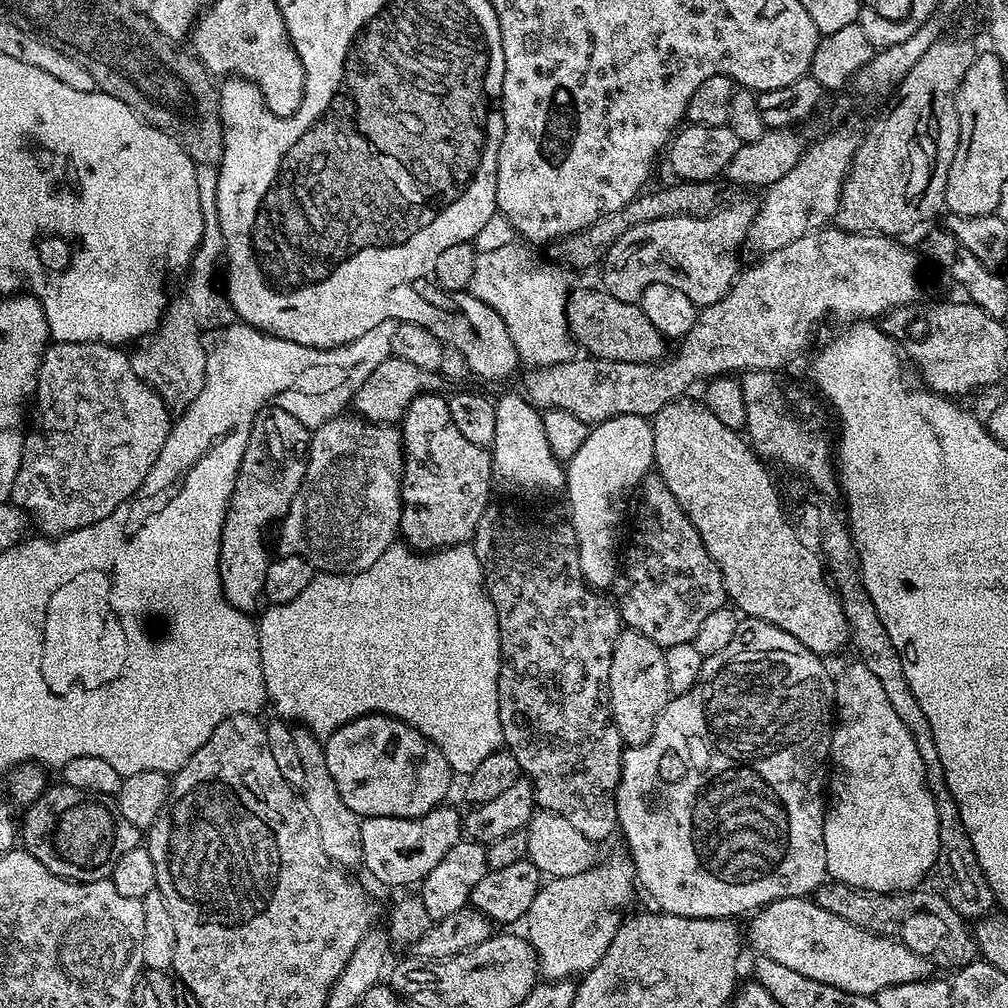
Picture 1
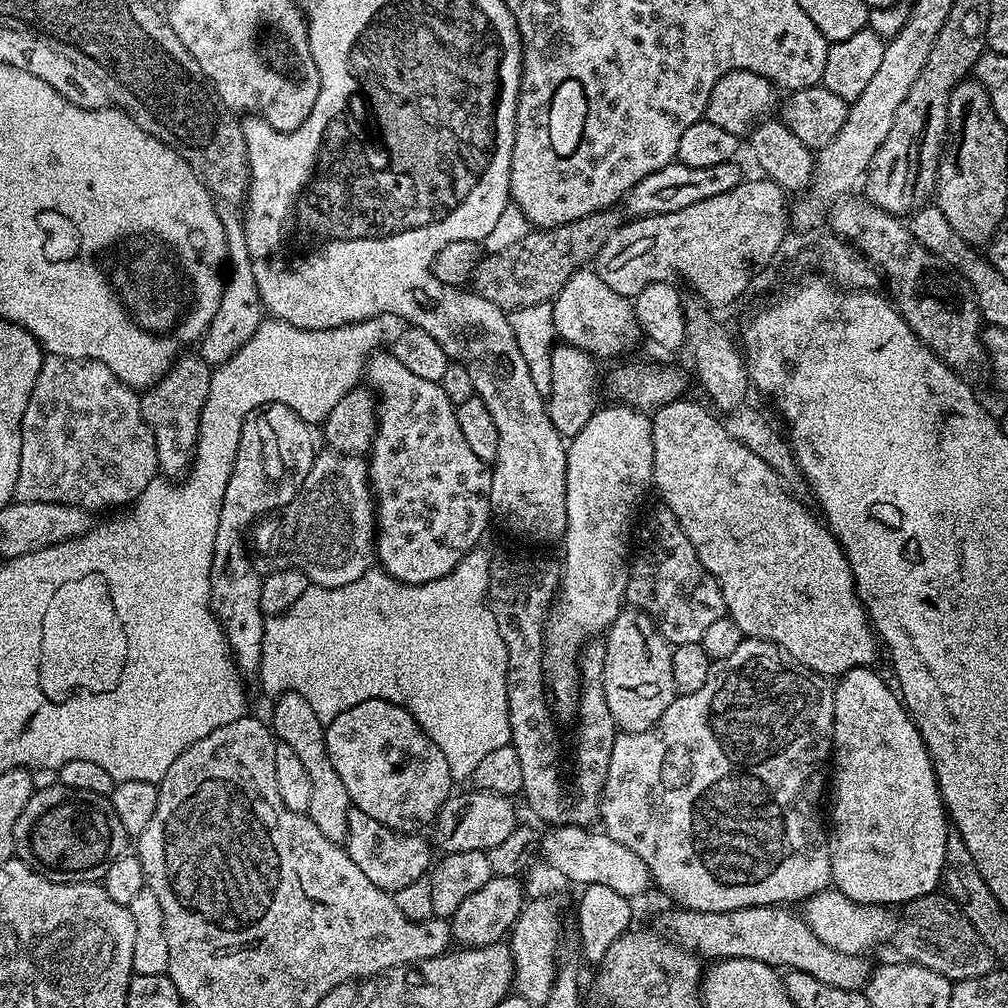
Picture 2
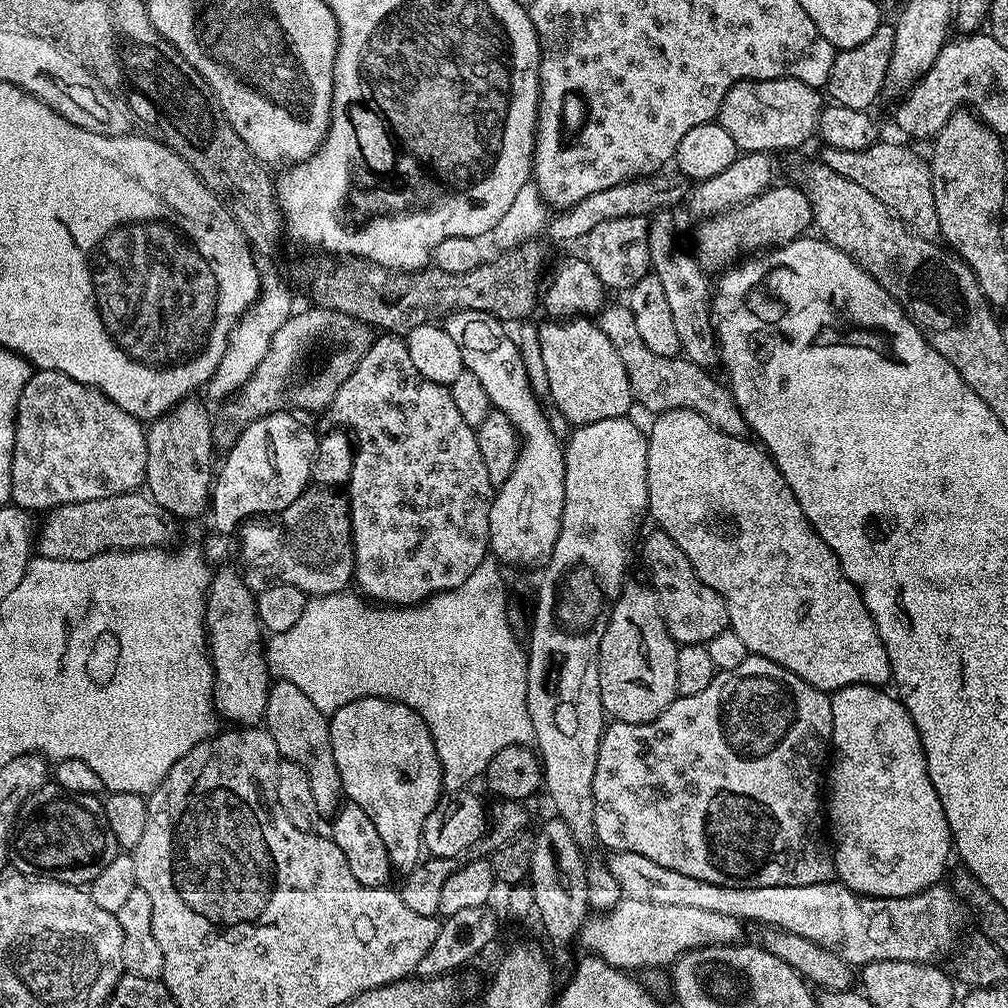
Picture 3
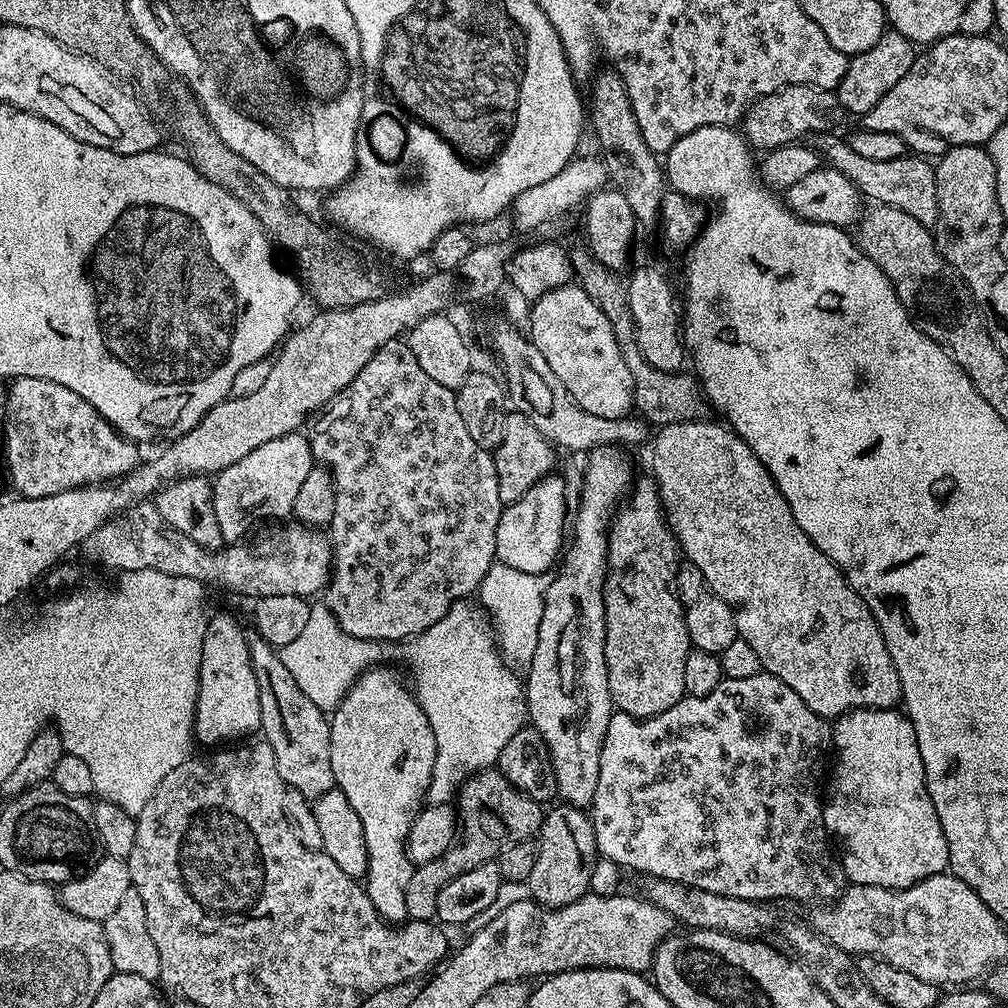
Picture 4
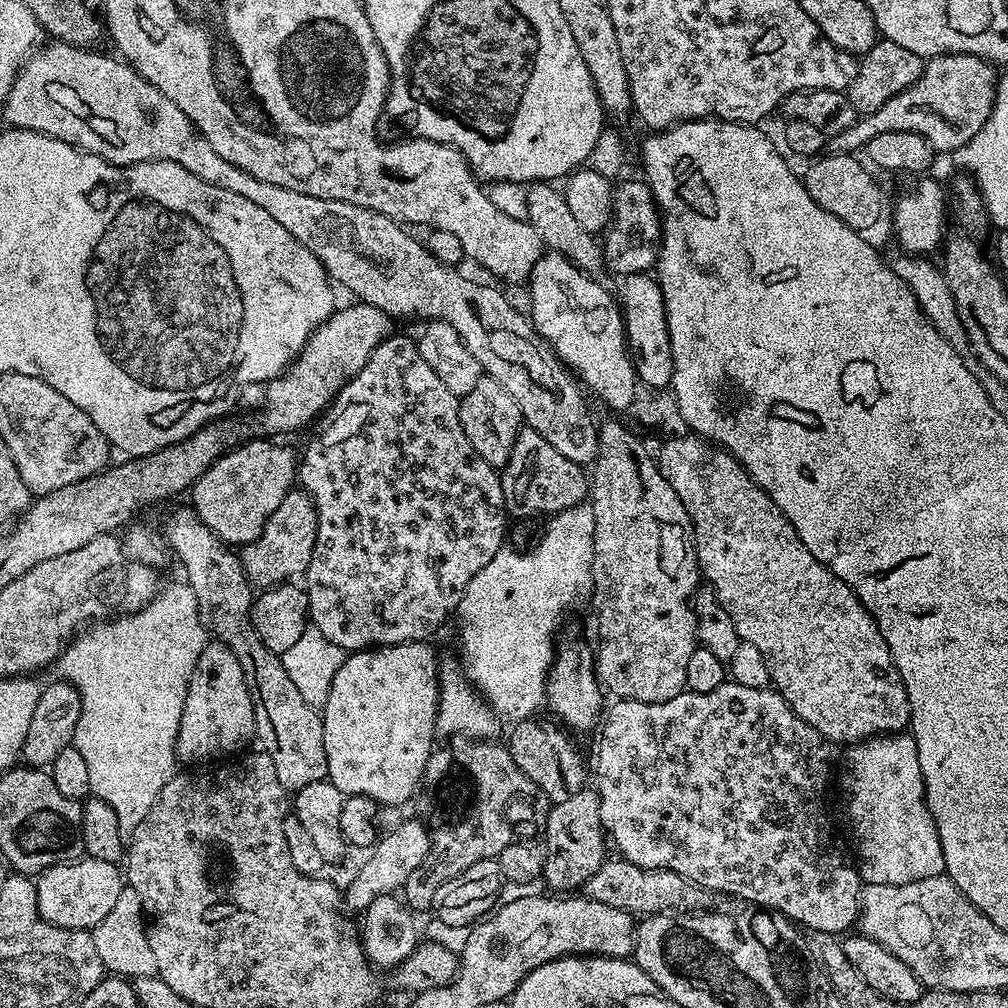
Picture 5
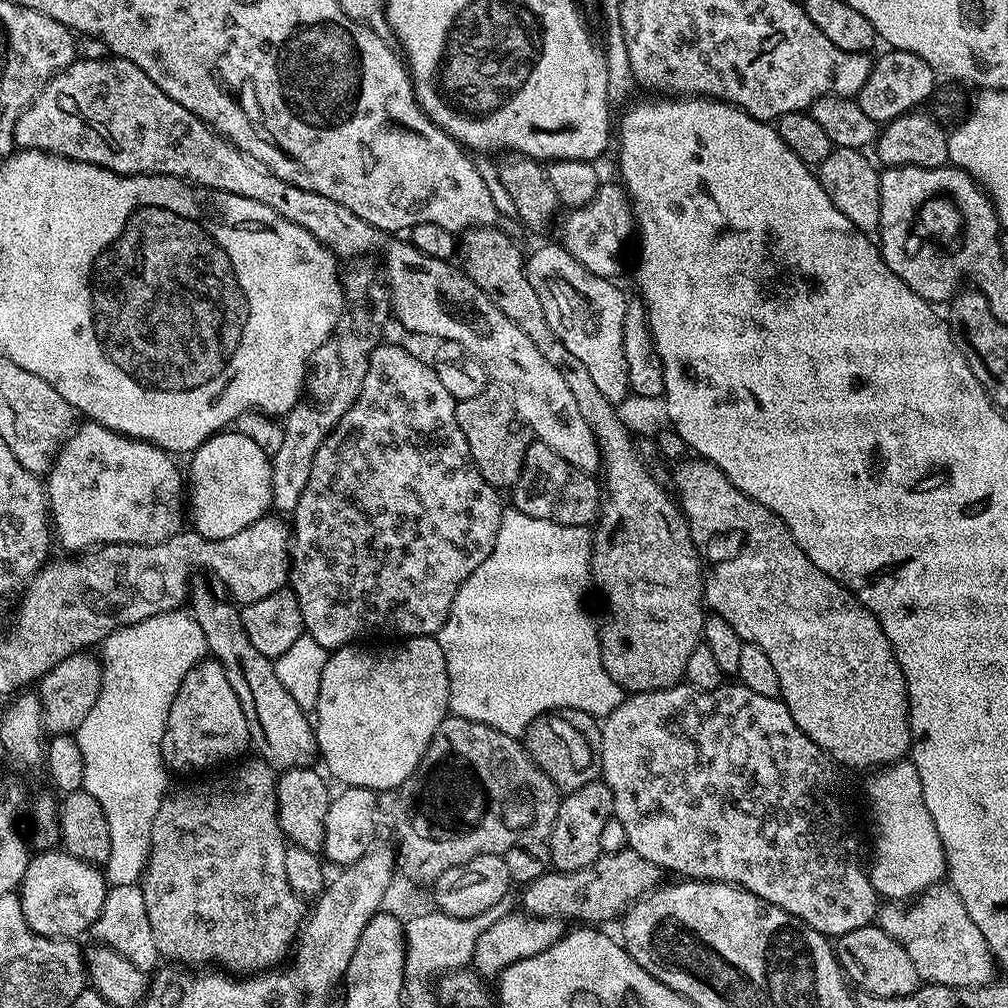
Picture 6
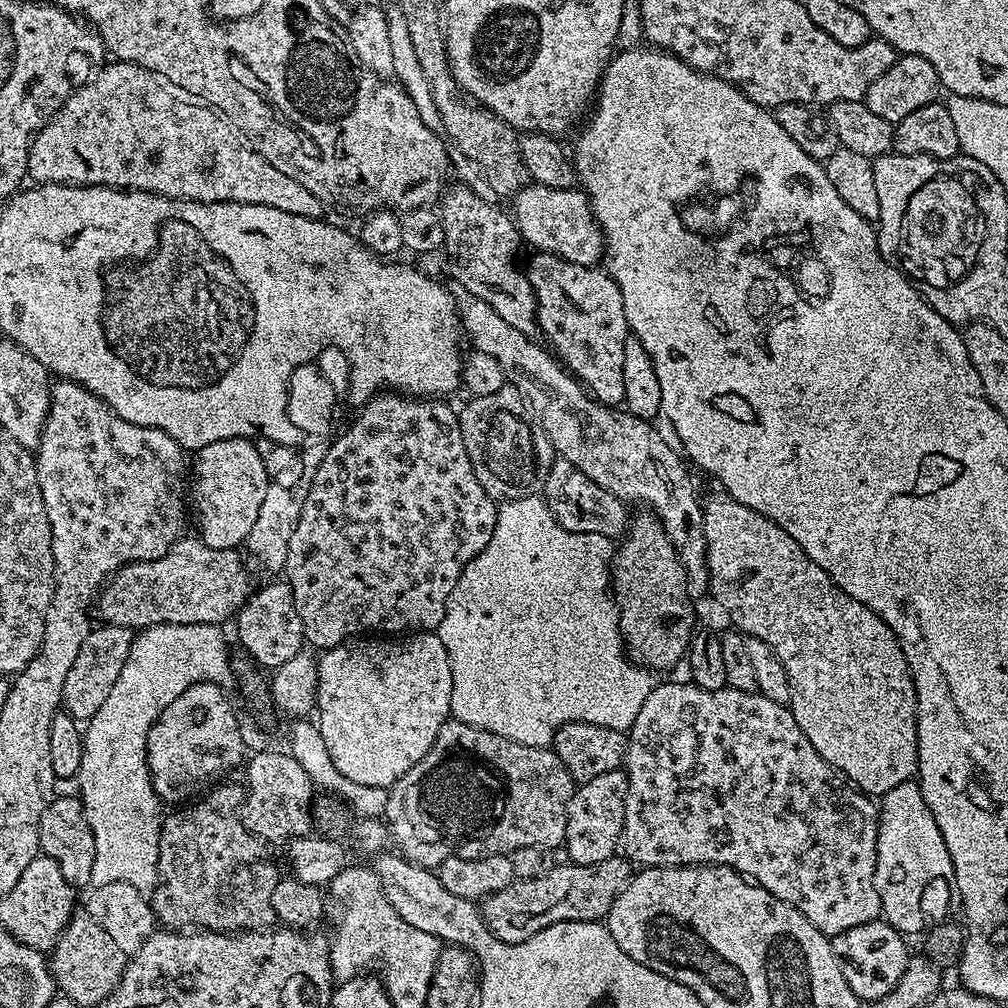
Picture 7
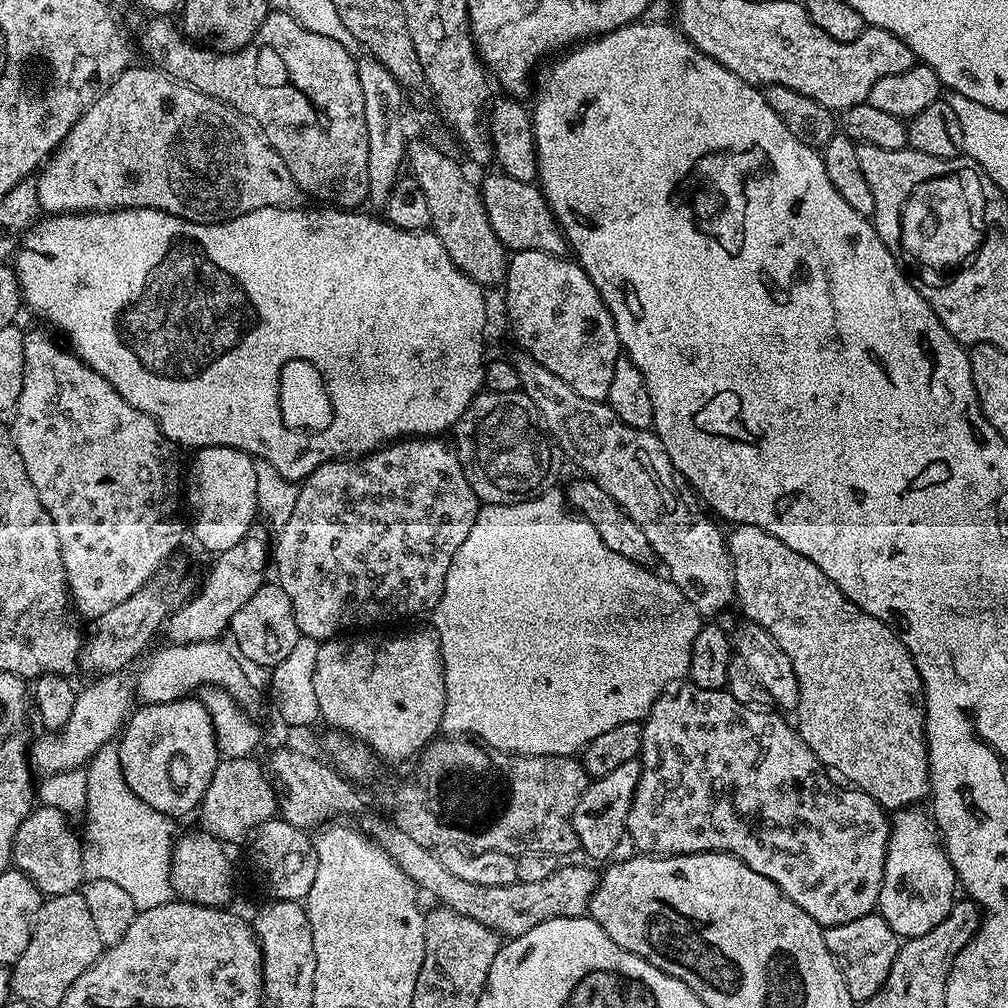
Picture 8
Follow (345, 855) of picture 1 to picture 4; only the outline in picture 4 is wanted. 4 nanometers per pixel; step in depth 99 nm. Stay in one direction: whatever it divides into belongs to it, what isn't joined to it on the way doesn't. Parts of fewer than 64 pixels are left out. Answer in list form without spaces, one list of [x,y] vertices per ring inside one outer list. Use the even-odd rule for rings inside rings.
[[[255,634],[248,637],[250,662],[258,678],[258,702],[262,702],[260,727],[263,739],[274,750],[278,774],[287,787],[298,790],[310,801],[317,800],[335,785],[334,766],[330,766],[330,730],[332,725],[325,709],[314,706],[298,682],[286,670],[279,651]]]

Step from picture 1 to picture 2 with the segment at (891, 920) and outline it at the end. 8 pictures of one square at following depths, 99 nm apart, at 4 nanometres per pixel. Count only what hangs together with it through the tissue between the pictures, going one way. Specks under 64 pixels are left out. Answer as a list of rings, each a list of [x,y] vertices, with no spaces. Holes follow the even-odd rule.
[[[932,892],[903,905],[904,917],[898,920],[894,932],[894,944],[900,947],[905,961],[921,964],[934,974],[942,974],[942,978],[965,980],[966,978],[982,978],[982,974],[993,971],[994,957],[992,948],[978,938],[978,930],[962,914],[962,910],[946,894]]]

